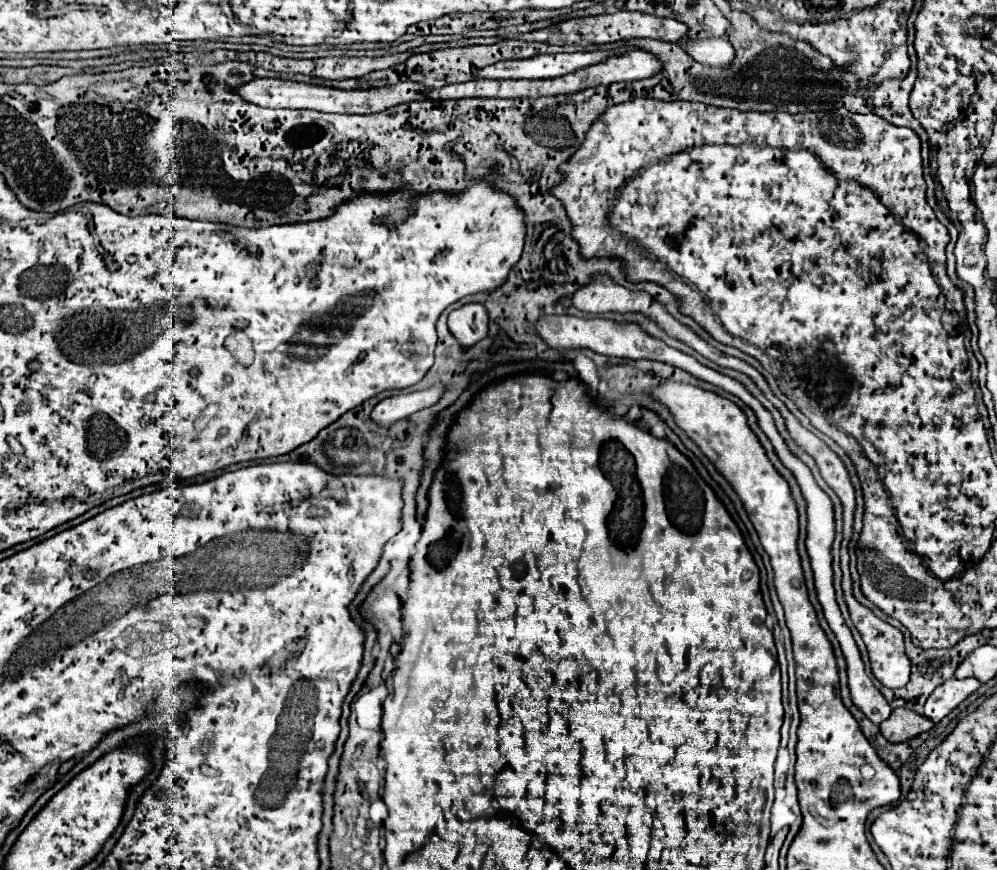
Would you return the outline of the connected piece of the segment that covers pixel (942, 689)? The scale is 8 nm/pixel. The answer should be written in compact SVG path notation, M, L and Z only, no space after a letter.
M973 677L967 679L949 679L943 685L939 685L927 699L923 707L923 715L931 721L939 723L945 715L949 715L961 701L965 701L971 693L975 693L981 687L981 683Z

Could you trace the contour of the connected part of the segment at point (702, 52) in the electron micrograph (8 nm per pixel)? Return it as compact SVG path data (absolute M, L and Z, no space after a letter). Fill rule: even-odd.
M711 37L711 39L681 39L679 41L687 53L703 63L703 65L709 65L709 67L719 67L719 69L729 69L729 65L733 63L733 57L735 57L735 49L733 45L727 41L727 39L717 39L717 37Z

